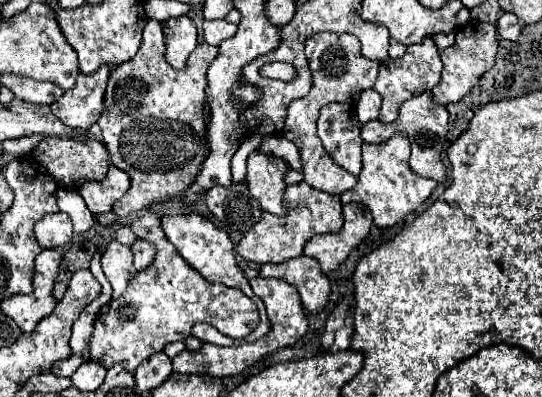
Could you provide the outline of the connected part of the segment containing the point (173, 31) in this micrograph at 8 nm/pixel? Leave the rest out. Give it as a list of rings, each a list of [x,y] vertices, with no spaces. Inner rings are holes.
[[[189,17],[169,19],[163,23],[165,33],[165,59],[171,67],[183,69],[189,55],[197,47],[197,29]]]

